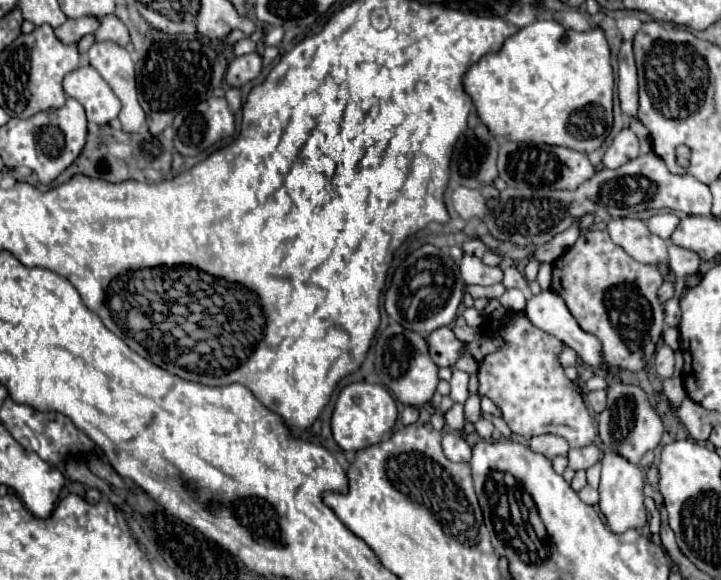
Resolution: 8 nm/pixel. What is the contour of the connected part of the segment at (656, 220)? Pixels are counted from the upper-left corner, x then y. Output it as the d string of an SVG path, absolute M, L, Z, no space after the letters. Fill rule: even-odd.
M659 213L659 215L653 215L653 217L647 219L647 227L649 227L651 233L655 233L661 239L669 241L669 237L671 237L673 229L677 229L679 221L681 219L677 215L673 215L673 213Z

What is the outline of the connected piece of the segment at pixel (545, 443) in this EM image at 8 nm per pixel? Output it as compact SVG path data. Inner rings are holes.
M551 433L539 435L539 437L533 437L533 439L529 441L529 445L531 445L533 451L543 453L543 455L547 455L549 459L555 459L555 457L559 457L559 455L567 457L567 441L565 441L563 437L559 437L559 435L551 435Z

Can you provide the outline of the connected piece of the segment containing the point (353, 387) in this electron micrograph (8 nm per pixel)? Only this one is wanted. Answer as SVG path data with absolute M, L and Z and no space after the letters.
M367 381L349 383L347 387L341 389L337 403L335 403L335 411L331 417L333 439L343 451L361 451L369 445L379 443L383 435L393 429L397 415L399 415L397 405L391 393L383 385L367 383Z

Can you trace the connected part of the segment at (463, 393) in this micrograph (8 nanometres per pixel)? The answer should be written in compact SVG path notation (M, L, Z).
M459 369L453 371L453 379L449 381L451 383L451 399L457 401L457 403L465 403L467 401L467 383L469 383L469 373L463 373Z

